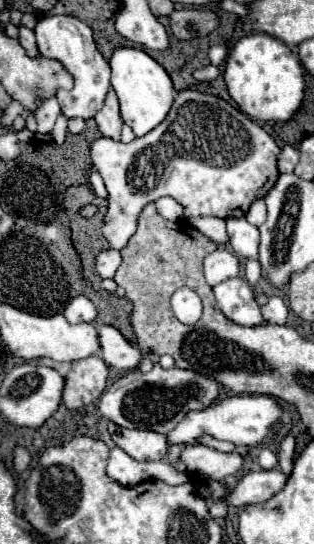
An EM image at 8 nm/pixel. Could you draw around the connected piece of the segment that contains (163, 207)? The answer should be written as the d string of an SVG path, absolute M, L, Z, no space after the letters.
M157 199L155 207L157 207L159 215L165 217L167 221L179 221L179 219L183 219L183 207L175 199Z

